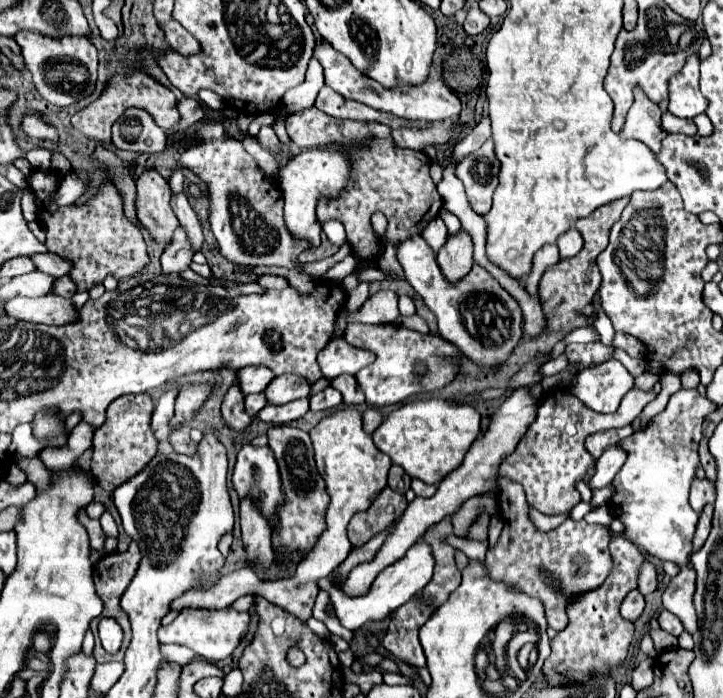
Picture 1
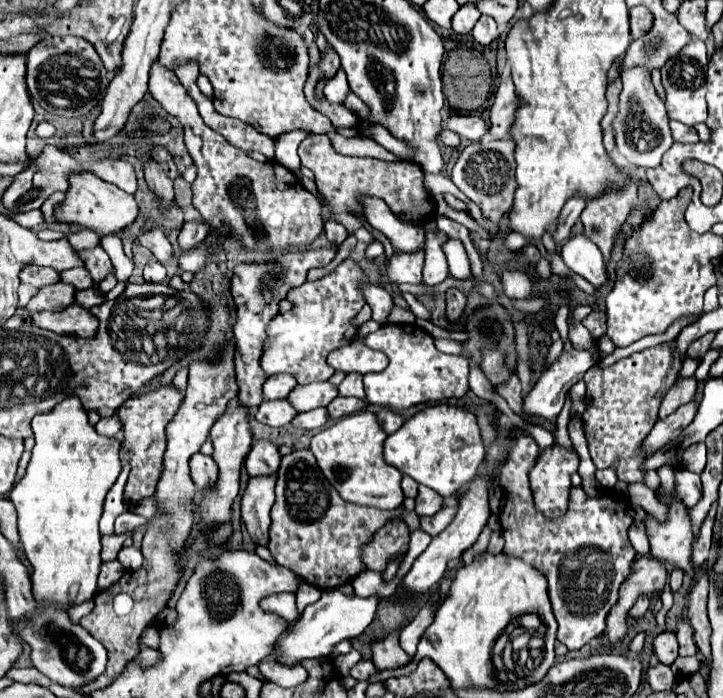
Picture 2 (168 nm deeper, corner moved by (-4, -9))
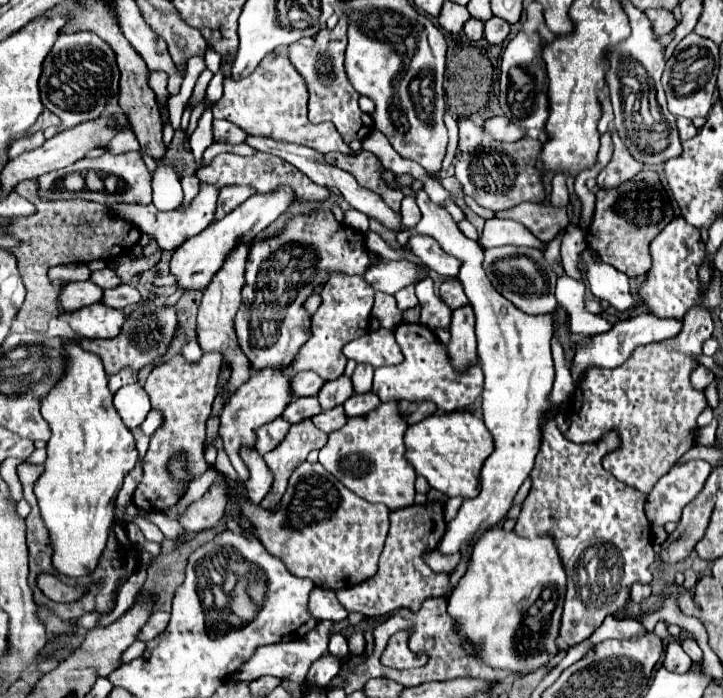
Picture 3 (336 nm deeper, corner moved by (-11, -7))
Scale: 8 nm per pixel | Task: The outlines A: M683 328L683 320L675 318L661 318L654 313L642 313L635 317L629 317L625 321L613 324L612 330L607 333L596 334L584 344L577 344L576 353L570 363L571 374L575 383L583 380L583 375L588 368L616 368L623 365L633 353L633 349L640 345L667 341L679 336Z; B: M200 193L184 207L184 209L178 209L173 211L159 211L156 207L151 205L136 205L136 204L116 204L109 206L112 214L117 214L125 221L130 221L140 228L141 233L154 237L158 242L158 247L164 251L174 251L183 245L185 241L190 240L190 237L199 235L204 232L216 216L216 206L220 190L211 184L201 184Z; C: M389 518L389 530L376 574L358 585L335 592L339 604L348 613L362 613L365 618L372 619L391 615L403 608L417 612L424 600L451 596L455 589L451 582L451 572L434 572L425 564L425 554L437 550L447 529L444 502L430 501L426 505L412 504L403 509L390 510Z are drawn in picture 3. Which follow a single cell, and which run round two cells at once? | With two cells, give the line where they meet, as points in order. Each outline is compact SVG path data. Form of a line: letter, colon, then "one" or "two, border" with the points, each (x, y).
A: one
B: one
C: one

